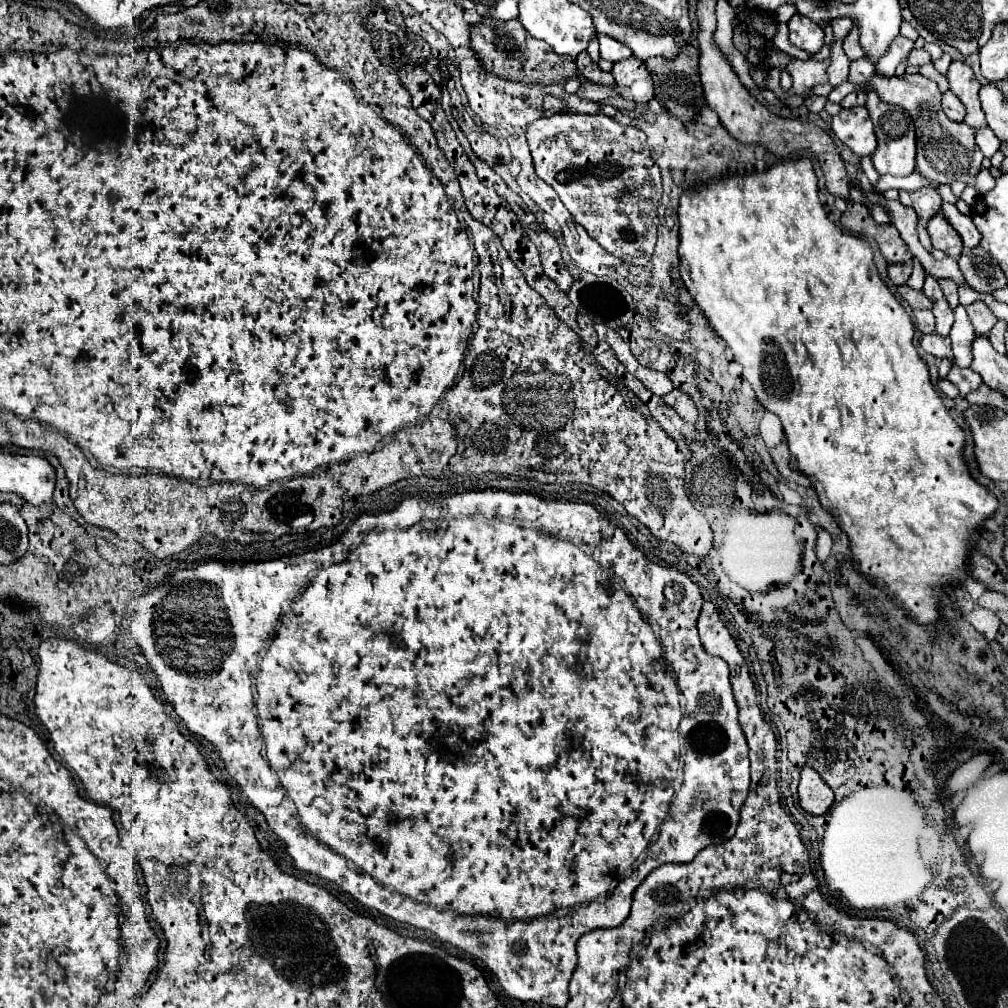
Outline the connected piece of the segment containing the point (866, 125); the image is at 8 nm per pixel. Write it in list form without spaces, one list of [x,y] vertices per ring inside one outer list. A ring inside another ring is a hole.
[[[865,106],[849,110],[843,108],[837,116],[833,116],[833,132],[857,156],[871,156],[877,148],[873,124]]]

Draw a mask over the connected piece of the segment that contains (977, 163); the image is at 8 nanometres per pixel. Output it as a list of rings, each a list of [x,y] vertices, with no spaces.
[[[859,58],[851,62],[849,70],[849,82],[861,84],[871,82],[871,88],[877,90],[885,102],[897,104],[911,112],[911,118],[915,122],[915,136],[917,136],[917,170],[927,176],[933,182],[939,184],[951,184],[955,180],[961,180],[961,176],[977,176],[981,168],[983,154],[979,152],[975,144],[975,132],[963,122],[949,120],[941,110],[941,92],[937,84],[921,74],[903,74],[903,76],[875,76],[875,66],[867,58]]]

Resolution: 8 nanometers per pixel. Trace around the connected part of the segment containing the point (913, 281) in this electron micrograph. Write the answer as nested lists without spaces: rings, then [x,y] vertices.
[[[913,258],[913,274],[911,274],[911,278],[907,280],[907,284],[909,284],[911,288],[921,290],[921,288],[923,288],[923,276],[925,276],[925,272],[923,272],[921,264],[917,262],[917,258]]]

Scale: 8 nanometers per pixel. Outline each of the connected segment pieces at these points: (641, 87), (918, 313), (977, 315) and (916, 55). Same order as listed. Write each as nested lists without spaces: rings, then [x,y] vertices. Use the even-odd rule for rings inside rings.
[[[637,58],[615,62],[611,68],[619,96],[631,102],[649,102],[653,98],[653,80],[645,70],[645,64]]]
[[[915,310],[915,320],[917,320],[917,328],[921,330],[921,334],[931,334],[935,330],[935,316],[931,310]]]
[[[973,302],[967,306],[967,314],[973,322],[973,328],[977,334],[989,334],[991,328],[995,326],[997,318],[995,314],[991,312],[991,308],[985,304],[985,302]]]
[[[913,48],[907,56],[907,66],[923,66],[923,64],[929,64],[929,62],[931,62],[931,58],[923,48]]]

